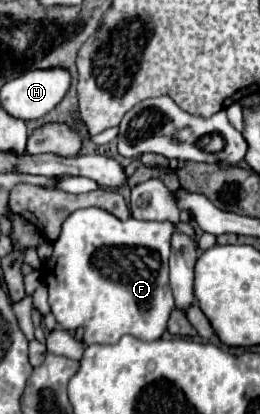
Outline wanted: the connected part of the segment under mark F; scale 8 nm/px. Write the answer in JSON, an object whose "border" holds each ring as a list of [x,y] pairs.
{"border":[[[100,208],[72,212],[62,224],[52,256],[40,268],[56,322],[65,330],[84,328],[84,346],[114,344],[124,334],[158,340],[176,308],[168,284],[172,232],[172,224],[142,222],[132,216],[118,220]]]}

